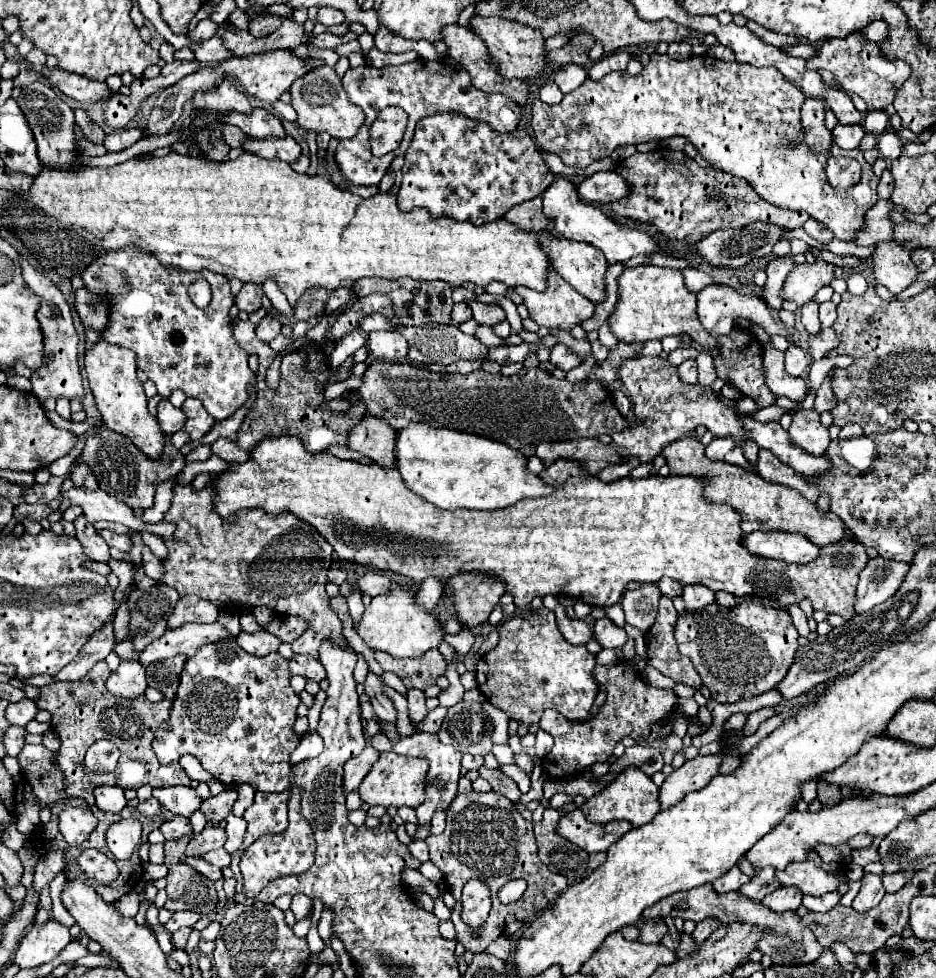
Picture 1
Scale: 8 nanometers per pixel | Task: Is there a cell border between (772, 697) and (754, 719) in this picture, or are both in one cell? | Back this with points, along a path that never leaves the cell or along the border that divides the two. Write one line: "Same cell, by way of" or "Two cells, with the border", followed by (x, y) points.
Two cells, with the border (750, 712), (755, 712), (767, 707), (776, 707)

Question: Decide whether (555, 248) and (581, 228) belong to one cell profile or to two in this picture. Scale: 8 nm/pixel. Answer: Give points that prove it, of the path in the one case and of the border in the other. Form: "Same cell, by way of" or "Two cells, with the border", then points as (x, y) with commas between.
Two cells, with the border (552, 231), (558, 237), (593, 245), (604, 253), (609, 264)

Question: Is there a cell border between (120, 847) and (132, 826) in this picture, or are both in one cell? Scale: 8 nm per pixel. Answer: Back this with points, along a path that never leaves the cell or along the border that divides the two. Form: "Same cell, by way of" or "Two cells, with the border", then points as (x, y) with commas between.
Same cell, by way of (125, 837)

